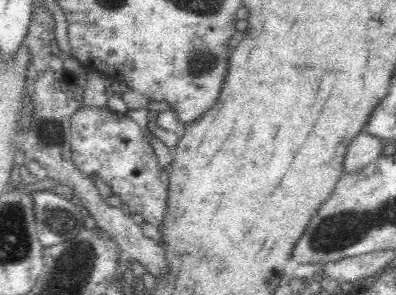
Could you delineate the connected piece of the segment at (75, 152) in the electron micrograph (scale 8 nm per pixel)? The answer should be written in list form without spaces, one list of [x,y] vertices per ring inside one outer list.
[[[81,106],[71,115],[71,158],[74,166],[88,176],[90,180],[98,175],[104,183],[108,184],[121,199],[120,208],[125,215],[132,217],[131,213],[140,213],[144,220],[160,231],[163,225],[166,207],[168,207],[168,182],[164,182],[159,173],[158,156],[148,142],[142,127],[129,116],[113,112],[107,106]]]

